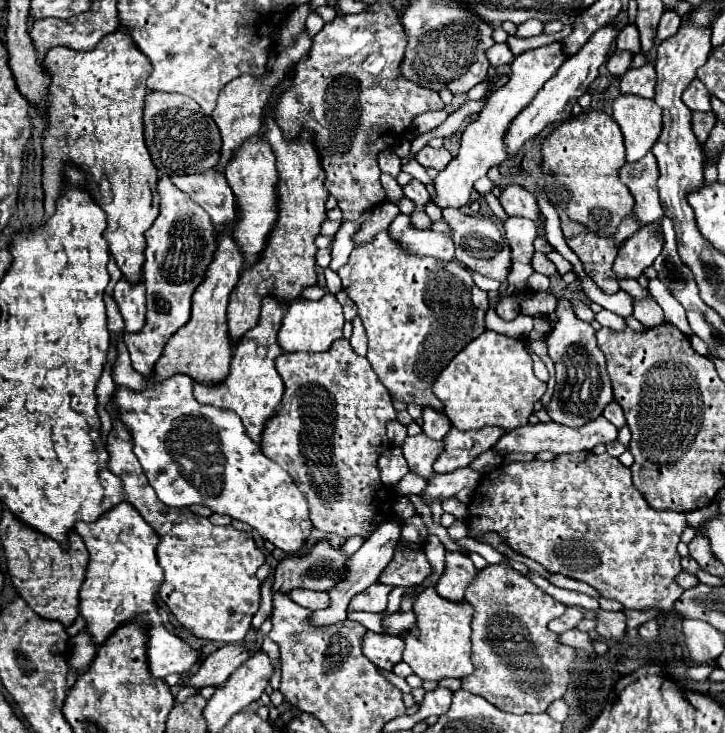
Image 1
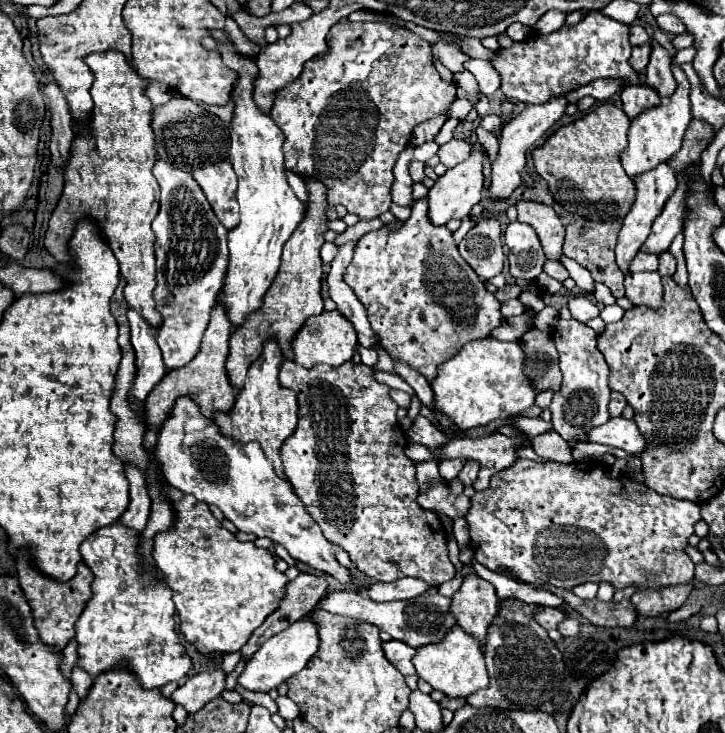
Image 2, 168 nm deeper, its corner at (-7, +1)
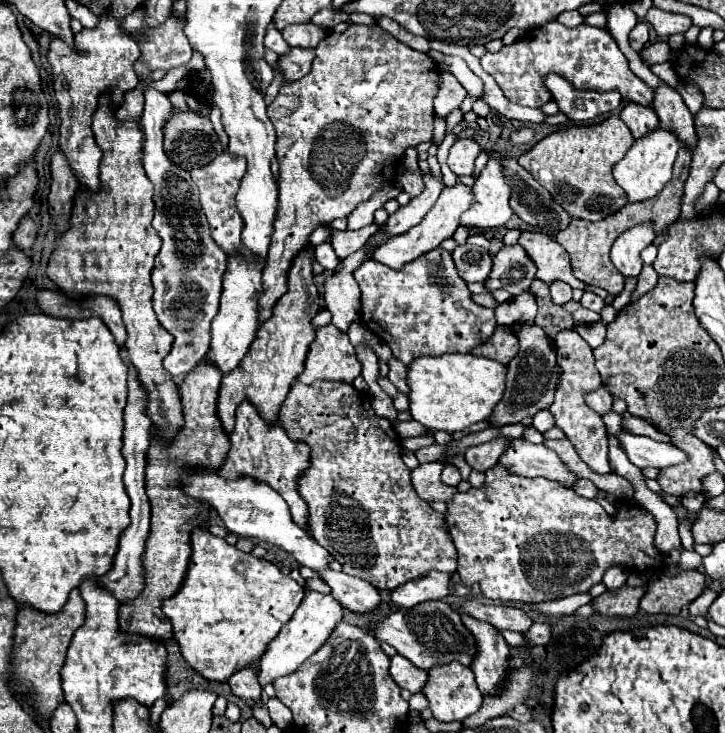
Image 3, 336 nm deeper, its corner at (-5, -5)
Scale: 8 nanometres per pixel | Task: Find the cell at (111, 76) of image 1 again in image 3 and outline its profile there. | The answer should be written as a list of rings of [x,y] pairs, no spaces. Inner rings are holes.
[[[102,93],[100,97],[102,99],[98,99],[98,109],[94,113],[94,137],[104,153],[100,161],[102,185],[96,193],[80,189],[74,197],[68,229],[56,237],[46,275],[58,285],[58,289],[70,293],[70,297],[110,295],[120,303],[128,331],[124,347],[148,391],[148,415],[162,431],[164,439],[170,441],[182,427],[182,405],[178,387],[162,365],[174,337],[158,323],[152,309],[154,289],[150,283],[150,271],[160,247],[160,237],[150,225],[154,213],[154,185],[142,167],[144,131],[140,121],[120,121],[116,117],[116,107],[110,103],[112,97],[108,93]]]

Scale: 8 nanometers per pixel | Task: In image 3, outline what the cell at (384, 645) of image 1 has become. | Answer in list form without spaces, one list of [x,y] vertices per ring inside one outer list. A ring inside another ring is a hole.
[[[394,655],[390,661],[390,675],[400,685],[400,689],[408,689],[410,693],[416,693],[416,691],[422,691],[428,673],[412,665],[402,655]]]

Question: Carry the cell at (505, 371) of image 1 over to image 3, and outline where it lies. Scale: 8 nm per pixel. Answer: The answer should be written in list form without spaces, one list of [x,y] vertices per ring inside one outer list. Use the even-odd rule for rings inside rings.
[[[450,353],[450,355],[440,355],[440,357],[422,357],[416,359],[408,367],[408,387],[410,387],[410,415],[418,423],[422,423],[428,429],[442,429],[448,433],[464,431],[470,425],[488,419],[494,411],[494,407],[502,401],[504,391],[506,391],[506,373],[508,367],[502,365],[500,361],[488,359],[488,357],[478,357],[472,353]]]

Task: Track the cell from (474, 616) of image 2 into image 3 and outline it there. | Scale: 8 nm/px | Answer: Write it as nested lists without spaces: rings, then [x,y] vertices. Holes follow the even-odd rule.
[[[462,613],[460,619],[476,639],[476,655],[470,665],[474,669],[476,683],[484,695],[492,695],[498,691],[502,675],[506,675],[506,659],[510,659],[510,647],[494,625],[484,623],[468,613]]]

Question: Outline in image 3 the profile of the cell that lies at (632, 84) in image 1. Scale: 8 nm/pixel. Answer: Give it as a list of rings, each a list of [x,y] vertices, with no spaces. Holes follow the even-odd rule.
[[[634,101],[624,105],[620,119],[630,127],[634,137],[642,137],[642,135],[646,135],[646,131],[654,131],[654,127],[660,125],[658,115],[652,111],[652,107],[640,105]]]

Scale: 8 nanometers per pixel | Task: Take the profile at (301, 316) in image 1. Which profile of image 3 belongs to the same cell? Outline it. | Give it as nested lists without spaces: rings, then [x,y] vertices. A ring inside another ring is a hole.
[[[330,323],[316,329],[316,339],[308,349],[298,381],[312,383],[316,379],[332,379],[352,383],[360,371],[362,367],[348,335]]]

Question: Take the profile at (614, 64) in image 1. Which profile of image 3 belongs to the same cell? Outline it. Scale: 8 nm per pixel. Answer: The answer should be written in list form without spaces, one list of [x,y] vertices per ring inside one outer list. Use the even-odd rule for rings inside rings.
[[[656,41],[656,43],[652,43],[652,45],[648,45],[648,47],[644,47],[644,49],[640,51],[640,59],[644,61],[646,67],[652,67],[652,65],[656,65],[656,63],[668,61],[668,51],[670,51],[668,43]]]

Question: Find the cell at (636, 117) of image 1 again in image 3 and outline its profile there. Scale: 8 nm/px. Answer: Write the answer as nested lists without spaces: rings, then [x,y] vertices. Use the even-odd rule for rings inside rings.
[[[658,127],[650,133],[646,133],[644,137],[638,137],[632,143],[632,147],[626,151],[624,159],[614,165],[614,179],[626,191],[630,203],[646,201],[646,199],[658,195],[658,191],[662,191],[662,187],[672,177],[672,165],[676,161],[678,149],[680,149],[680,139],[664,127]]]

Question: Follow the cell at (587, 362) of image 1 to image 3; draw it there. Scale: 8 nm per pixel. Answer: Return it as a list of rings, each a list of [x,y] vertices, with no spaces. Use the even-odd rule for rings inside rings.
[[[562,329],[556,339],[556,355],[558,355],[558,365],[562,367],[560,383],[556,387],[556,399],[550,405],[550,413],[556,419],[556,427],[564,431],[564,435],[570,439],[574,445],[578,457],[594,471],[594,473],[610,473],[608,465],[608,433],[604,427],[602,417],[586,405],[586,395],[590,391],[596,391],[602,385],[602,379],[598,375],[598,369],[594,365],[594,355],[592,347],[572,329]]]

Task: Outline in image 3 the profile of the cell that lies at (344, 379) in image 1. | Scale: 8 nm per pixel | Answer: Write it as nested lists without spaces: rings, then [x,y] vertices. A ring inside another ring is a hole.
[[[296,381],[278,415],[278,421],[290,435],[298,435],[310,447],[310,467],[298,477],[298,493],[308,505],[306,525],[310,535],[342,563],[342,571],[356,575],[376,589],[392,591],[398,585],[424,577],[428,571],[456,573],[458,555],[444,529],[444,517],[428,503],[422,503],[410,483],[410,469],[402,461],[402,443],[388,419],[374,413],[370,395],[340,381],[314,381],[304,385]]]

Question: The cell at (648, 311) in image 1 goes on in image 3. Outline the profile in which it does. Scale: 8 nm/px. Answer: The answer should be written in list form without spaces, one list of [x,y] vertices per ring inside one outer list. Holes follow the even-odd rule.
[[[644,265],[640,275],[638,275],[638,283],[636,283],[636,289],[632,291],[632,303],[636,303],[642,295],[646,295],[648,291],[652,291],[656,287],[656,281],[658,281],[658,273],[654,271],[652,265]]]

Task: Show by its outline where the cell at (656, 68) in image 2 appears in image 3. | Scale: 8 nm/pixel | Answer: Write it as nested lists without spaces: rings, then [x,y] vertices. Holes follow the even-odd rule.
[[[662,81],[654,89],[652,105],[660,117],[662,127],[670,127],[670,131],[674,131],[678,135],[678,139],[682,139],[682,143],[686,143],[688,147],[696,145],[692,113],[676,89],[672,89],[668,83]]]

